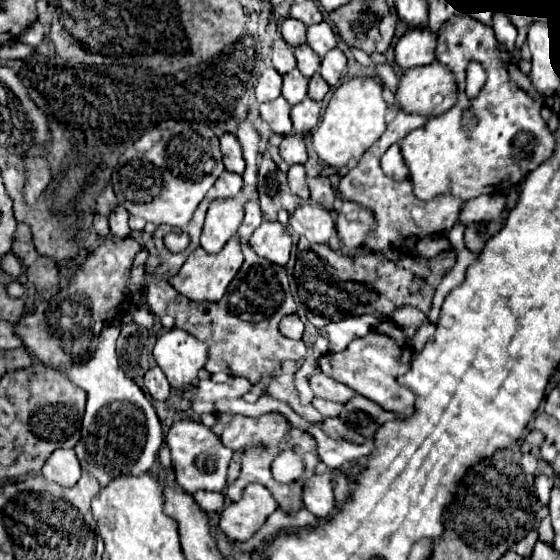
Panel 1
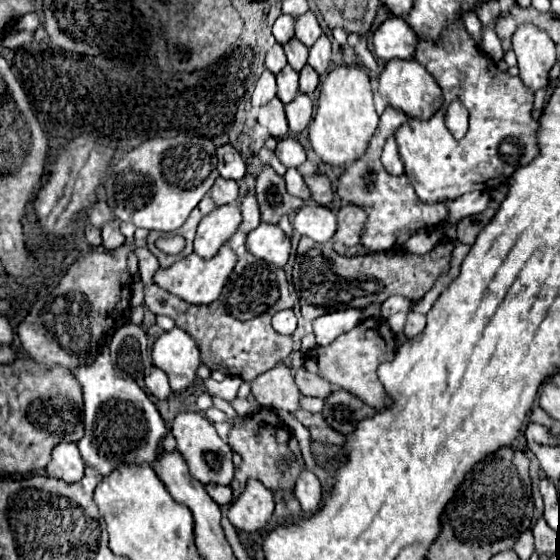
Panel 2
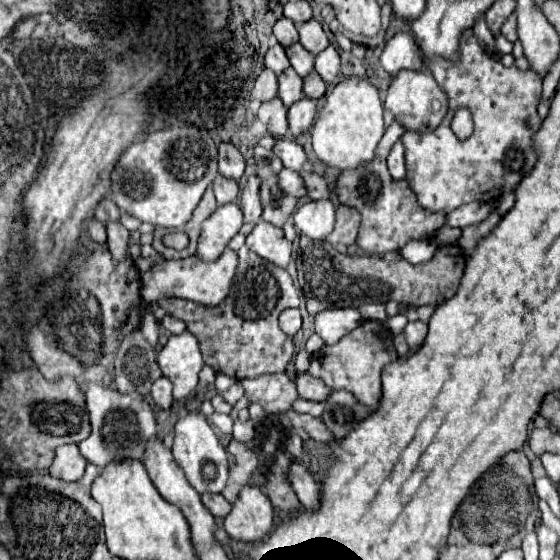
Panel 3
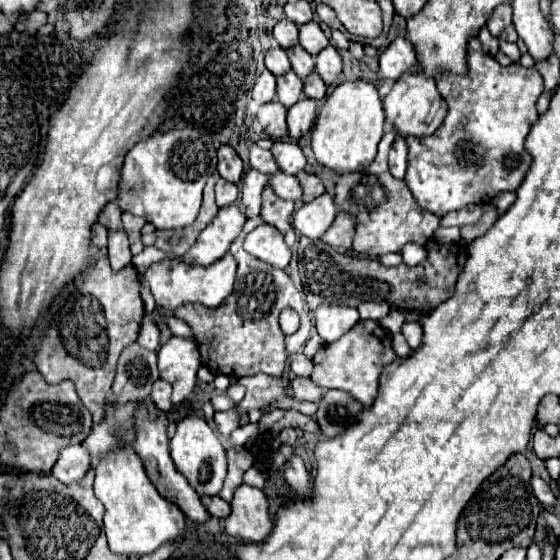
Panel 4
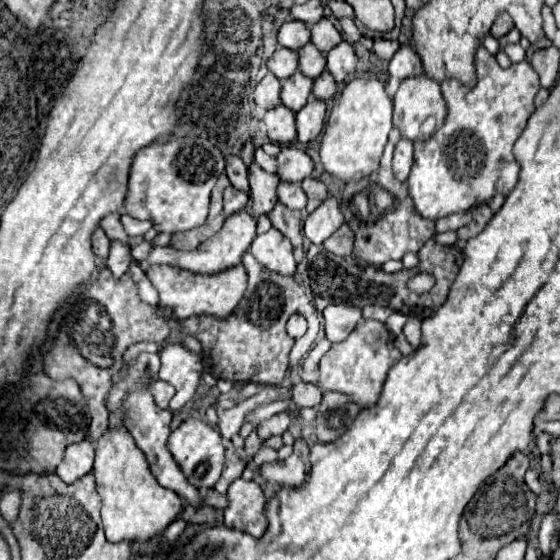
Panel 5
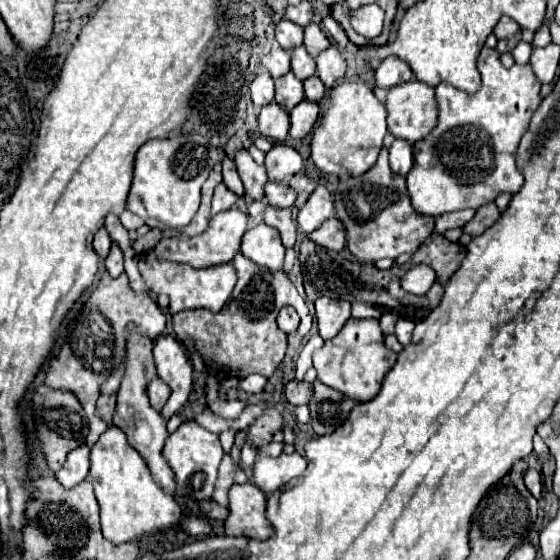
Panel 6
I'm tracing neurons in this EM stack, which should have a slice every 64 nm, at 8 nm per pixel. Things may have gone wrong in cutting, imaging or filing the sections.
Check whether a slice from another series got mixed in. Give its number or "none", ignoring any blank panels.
none

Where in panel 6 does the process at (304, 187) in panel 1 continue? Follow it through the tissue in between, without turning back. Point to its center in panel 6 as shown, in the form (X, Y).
(279, 194)

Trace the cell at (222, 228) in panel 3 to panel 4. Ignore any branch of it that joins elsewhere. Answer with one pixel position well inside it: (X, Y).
(214, 242)

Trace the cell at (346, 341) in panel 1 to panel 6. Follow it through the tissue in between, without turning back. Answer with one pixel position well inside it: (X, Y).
(332, 315)

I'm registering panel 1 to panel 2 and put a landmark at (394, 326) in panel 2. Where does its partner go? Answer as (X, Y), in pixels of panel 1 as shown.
(404, 333)

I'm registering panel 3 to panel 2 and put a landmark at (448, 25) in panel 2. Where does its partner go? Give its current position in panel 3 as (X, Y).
(456, 26)

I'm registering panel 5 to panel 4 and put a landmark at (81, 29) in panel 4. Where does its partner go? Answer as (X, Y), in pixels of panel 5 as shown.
(87, 27)

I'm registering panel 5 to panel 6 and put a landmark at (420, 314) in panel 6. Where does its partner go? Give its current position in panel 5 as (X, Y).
(424, 315)

